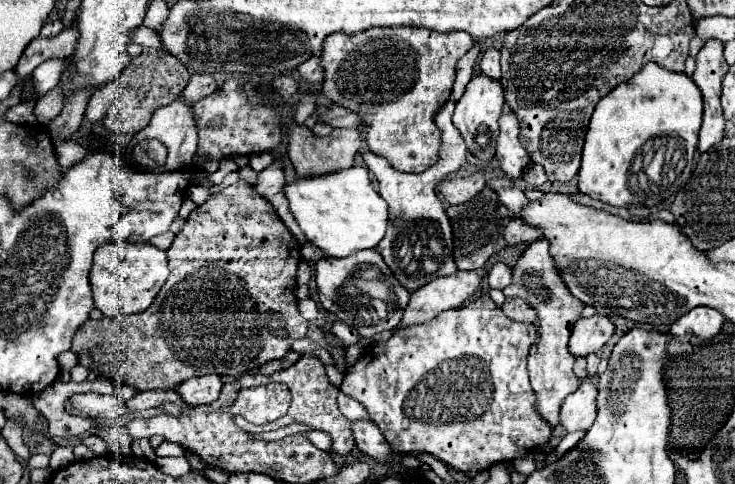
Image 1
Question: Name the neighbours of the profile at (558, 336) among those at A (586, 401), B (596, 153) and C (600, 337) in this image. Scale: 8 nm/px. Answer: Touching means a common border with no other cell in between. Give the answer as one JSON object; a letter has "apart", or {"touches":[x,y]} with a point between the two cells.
{"A":{"touches":[563,402]},"B":"apart","C":{"touches":[569,338]}}

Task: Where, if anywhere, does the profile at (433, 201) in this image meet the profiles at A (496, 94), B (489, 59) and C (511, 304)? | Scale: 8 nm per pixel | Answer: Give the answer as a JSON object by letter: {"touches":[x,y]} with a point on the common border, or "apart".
{"A":{"touches":[458,129]},"B":"apart","C":"apart"}

